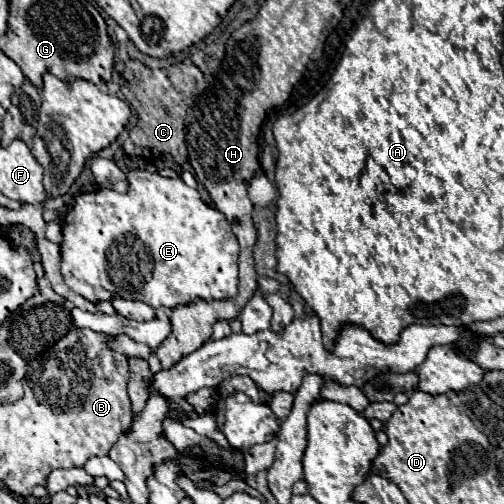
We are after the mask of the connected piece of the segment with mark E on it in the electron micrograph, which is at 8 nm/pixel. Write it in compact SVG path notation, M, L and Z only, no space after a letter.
M134 169L130 171L130 189L124 195L112 189L81 193L64 219L62 233L64 241L60 243L60 251L64 281L74 293L92 303L122 297L144 301L152 307L174 309L198 299L232 299L238 293L240 247L230 223L218 209L208 207L196 189L188 187L180 179L168 179L158 173Z

